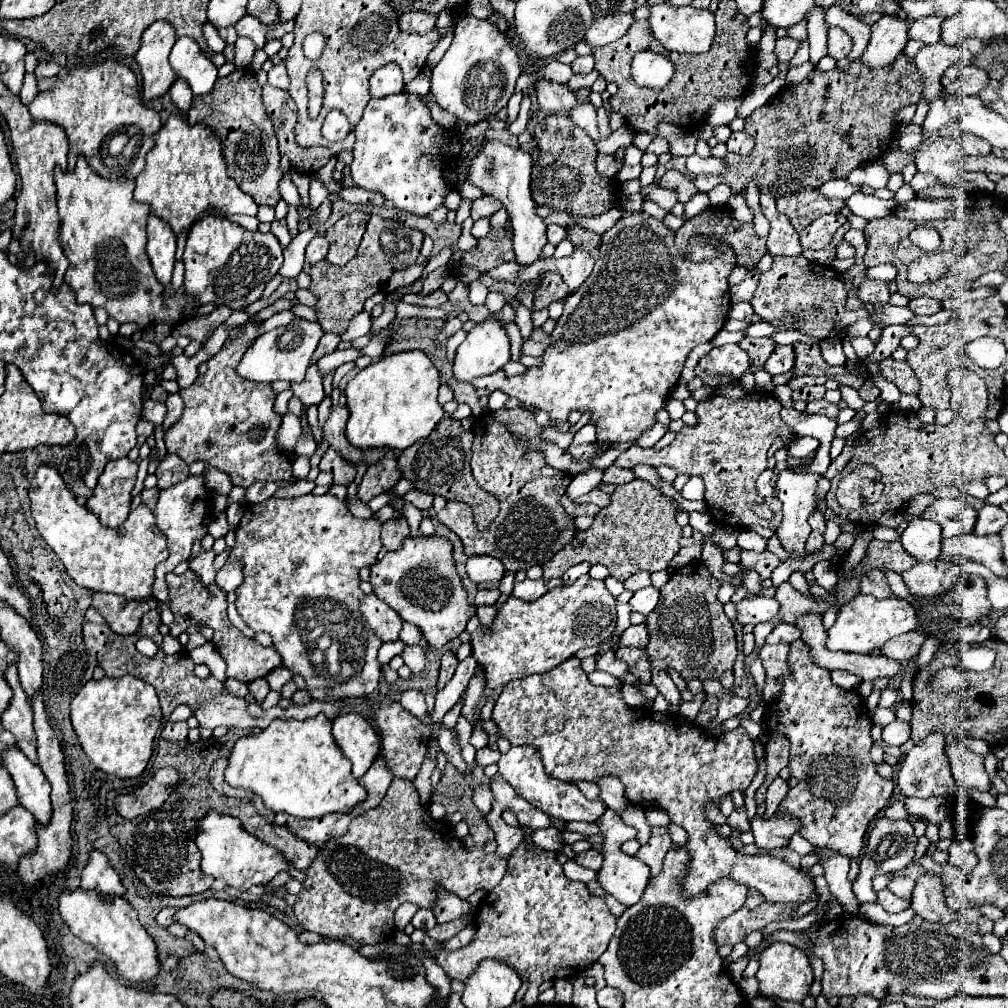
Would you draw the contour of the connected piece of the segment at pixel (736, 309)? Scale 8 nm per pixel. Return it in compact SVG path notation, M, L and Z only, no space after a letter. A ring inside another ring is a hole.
M746 302L746 304L732 304L730 314L728 314L728 318L746 320L746 322L750 322L750 320L752 320L752 316L754 316L754 308L752 308L752 304L750 304L750 302Z

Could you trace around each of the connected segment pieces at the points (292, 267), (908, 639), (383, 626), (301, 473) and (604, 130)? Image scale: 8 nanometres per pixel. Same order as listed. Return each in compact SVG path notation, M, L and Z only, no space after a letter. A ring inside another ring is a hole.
M304 230L300 232L290 244L288 248L284 248L284 264L282 268L278 270L280 276L284 278L296 278L300 272L302 272L302 266L304 266L304 250L310 242L310 238L316 236L316 230Z
M906 632L902 636L896 636L894 640L888 640L886 646L882 646L882 654L886 658L892 658L892 660L900 660L900 662L906 662L910 660L914 654L918 654L920 646L924 644L926 640L926 632Z
M366 594L360 600L360 610L364 612L370 628L376 632L376 636L382 642L398 640L398 632L402 628L402 618L386 602L382 602L376 594Z
M294 456L294 476L304 480L310 470L310 460L306 456Z
M600 106L600 108L596 108L596 114L598 114L598 132L600 132L602 138L608 138L612 134L612 130L610 130L610 122L608 122L606 110Z

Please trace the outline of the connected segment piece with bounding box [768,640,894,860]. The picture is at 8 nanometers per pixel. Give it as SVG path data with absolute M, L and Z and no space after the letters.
M796 640L790 644L790 668L792 674L778 678L782 684L782 696L772 702L770 716L768 716L768 728L772 732L780 732L788 736L792 748L790 748L790 774L794 778L800 778L798 786L790 788L786 798L780 804L780 810L788 810L794 818L802 822L800 834L812 842L818 848L830 848L846 858L858 858L864 846L864 834L870 826L870 820L888 806L894 782L878 776L874 762L870 760L870 716L864 710L866 704L862 696L856 690L844 690L836 684L832 684L830 670L818 668L810 660L810 648L806 648L804 640Z

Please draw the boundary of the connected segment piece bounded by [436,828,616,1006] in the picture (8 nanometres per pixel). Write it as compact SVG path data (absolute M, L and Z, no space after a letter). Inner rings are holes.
M526 828L520 846L514 848L512 854L508 856L508 870L506 870L502 882L494 890L490 890L478 904L478 912L474 918L476 934L474 934L472 942L464 948L454 950L454 952L440 950L436 956L436 962L442 966L442 970L450 978L462 980L462 982L486 958L496 958L496 960L508 962L510 966L516 968L522 982L528 982L528 990L524 994L524 1000L528 1006L538 1002L538 988L544 980L572 978L572 976L584 972L588 966L592 966L602 956L602 952L608 948L610 936L616 930L616 918L610 914L604 900L598 896L592 896L588 892L586 884L568 880L562 872L556 852L532 850L530 846L534 842L532 842L530 834L532 834L532 830Z

